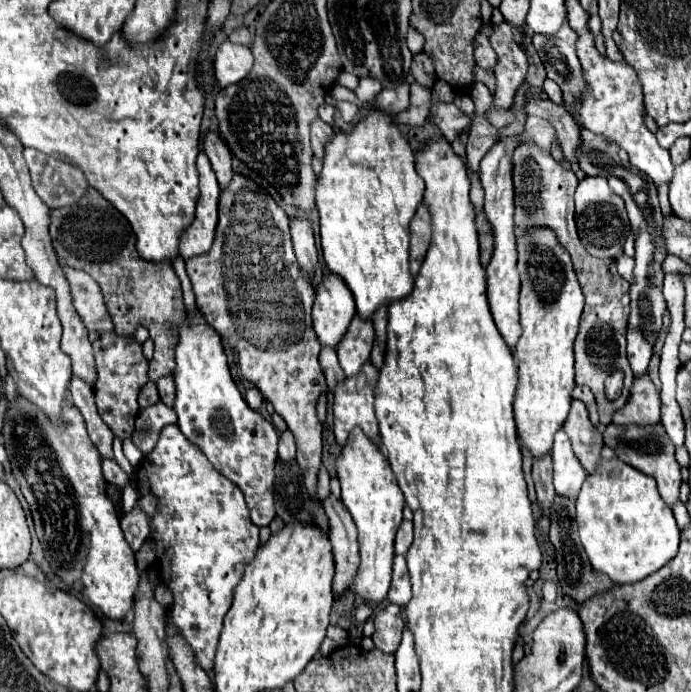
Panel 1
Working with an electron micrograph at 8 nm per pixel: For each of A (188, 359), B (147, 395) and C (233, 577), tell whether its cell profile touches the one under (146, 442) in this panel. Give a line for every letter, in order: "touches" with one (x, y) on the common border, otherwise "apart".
A: touches (176, 415)
B: touches (150, 405)
C: touches (159, 436)

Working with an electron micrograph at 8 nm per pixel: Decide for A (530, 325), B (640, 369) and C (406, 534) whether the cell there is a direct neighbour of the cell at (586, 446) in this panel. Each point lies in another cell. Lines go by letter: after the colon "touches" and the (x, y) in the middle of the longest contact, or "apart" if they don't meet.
A: touches (568, 413)
B: apart
C: apart

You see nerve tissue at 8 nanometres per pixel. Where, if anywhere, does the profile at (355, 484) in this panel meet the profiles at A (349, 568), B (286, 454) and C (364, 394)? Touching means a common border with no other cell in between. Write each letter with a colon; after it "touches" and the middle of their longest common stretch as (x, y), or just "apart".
A: touches (357, 538)
B: apart
C: touches (362, 432)

